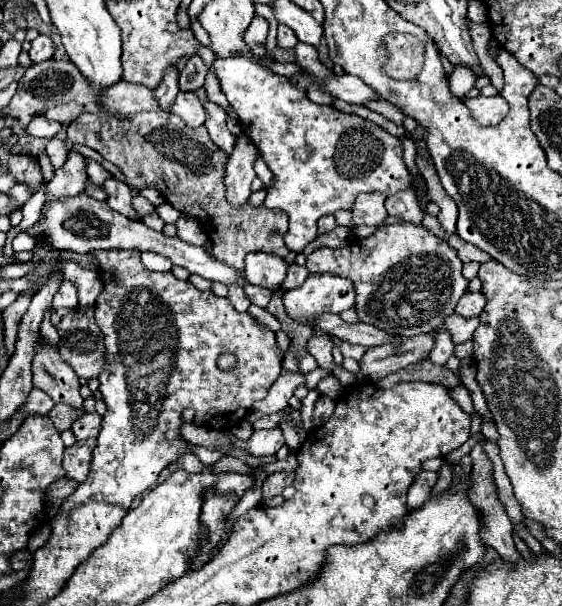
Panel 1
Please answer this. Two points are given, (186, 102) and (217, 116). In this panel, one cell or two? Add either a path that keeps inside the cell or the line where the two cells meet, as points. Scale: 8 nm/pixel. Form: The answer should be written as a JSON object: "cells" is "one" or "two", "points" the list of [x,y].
{"cells":"two","points":[[194,92],[198,96],[200,96],[200,98],[204,102],[204,106],[208,108],[208,119],[205,121],[204,126]]}

